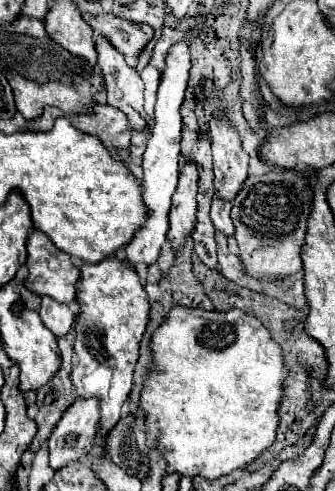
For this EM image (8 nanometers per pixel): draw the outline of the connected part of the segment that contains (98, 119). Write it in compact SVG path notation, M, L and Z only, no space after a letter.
M95 105L91 115L67 115L75 129L97 137L105 147L129 147L131 129L125 113L111 105Z

